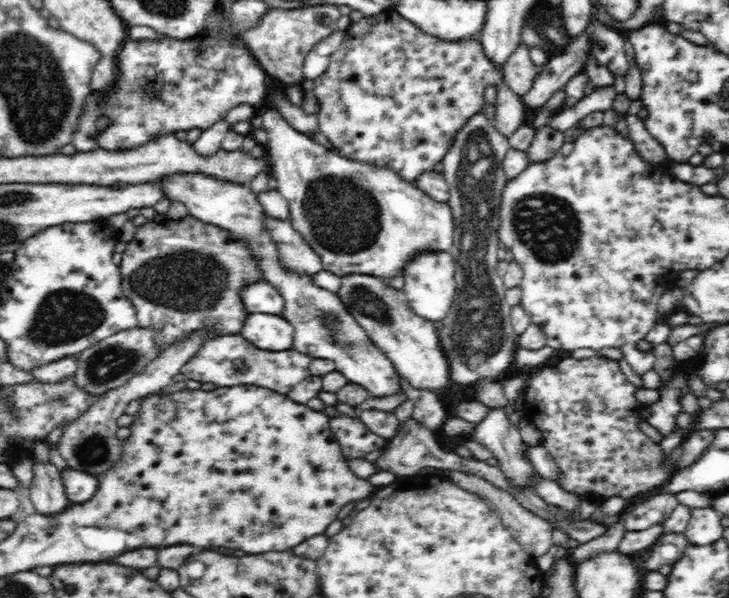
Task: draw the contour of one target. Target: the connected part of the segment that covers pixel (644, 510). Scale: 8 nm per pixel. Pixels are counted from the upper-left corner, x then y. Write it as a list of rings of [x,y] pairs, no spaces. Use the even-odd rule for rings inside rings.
[[[658,494],[646,502],[634,506],[628,511],[624,527],[628,531],[640,531],[650,528],[652,524],[663,524],[664,520],[674,512],[679,502],[676,495]]]

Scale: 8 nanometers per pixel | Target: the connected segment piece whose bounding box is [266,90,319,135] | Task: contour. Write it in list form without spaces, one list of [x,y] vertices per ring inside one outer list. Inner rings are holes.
[[[281,90],[273,91],[268,98],[268,104],[288,121],[298,132],[310,134],[319,131],[319,122],[316,114],[306,113],[300,105],[295,105],[285,97]]]

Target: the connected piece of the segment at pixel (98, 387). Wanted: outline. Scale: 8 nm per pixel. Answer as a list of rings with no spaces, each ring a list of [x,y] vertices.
[[[134,326],[94,343],[90,349],[78,355],[78,366],[74,373],[76,387],[88,394],[104,394],[123,386],[134,376],[140,375],[149,362],[156,360],[162,354],[162,349],[154,341],[154,335],[153,328]]]

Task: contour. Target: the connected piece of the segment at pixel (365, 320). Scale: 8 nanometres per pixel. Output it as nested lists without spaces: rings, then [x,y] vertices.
[[[354,273],[344,275],[341,281],[337,295],[342,304],[364,328],[370,341],[392,361],[397,374],[414,389],[434,391],[440,398],[446,398],[454,383],[434,321],[418,316],[403,289],[393,288],[380,277]]]

